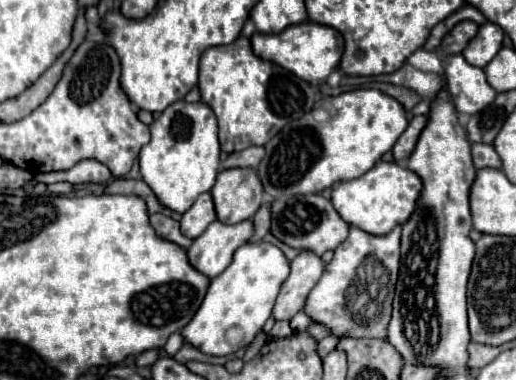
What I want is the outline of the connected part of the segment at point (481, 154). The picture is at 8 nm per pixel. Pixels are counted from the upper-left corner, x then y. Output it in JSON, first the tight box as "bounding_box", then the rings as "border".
{"bounding_box":[472,143,500,169],"border":[[[474,143],[474,145],[472,145],[472,157],[474,157],[476,169],[482,169],[482,167],[494,167],[494,169],[500,169],[500,157],[498,157],[494,145]]]}

